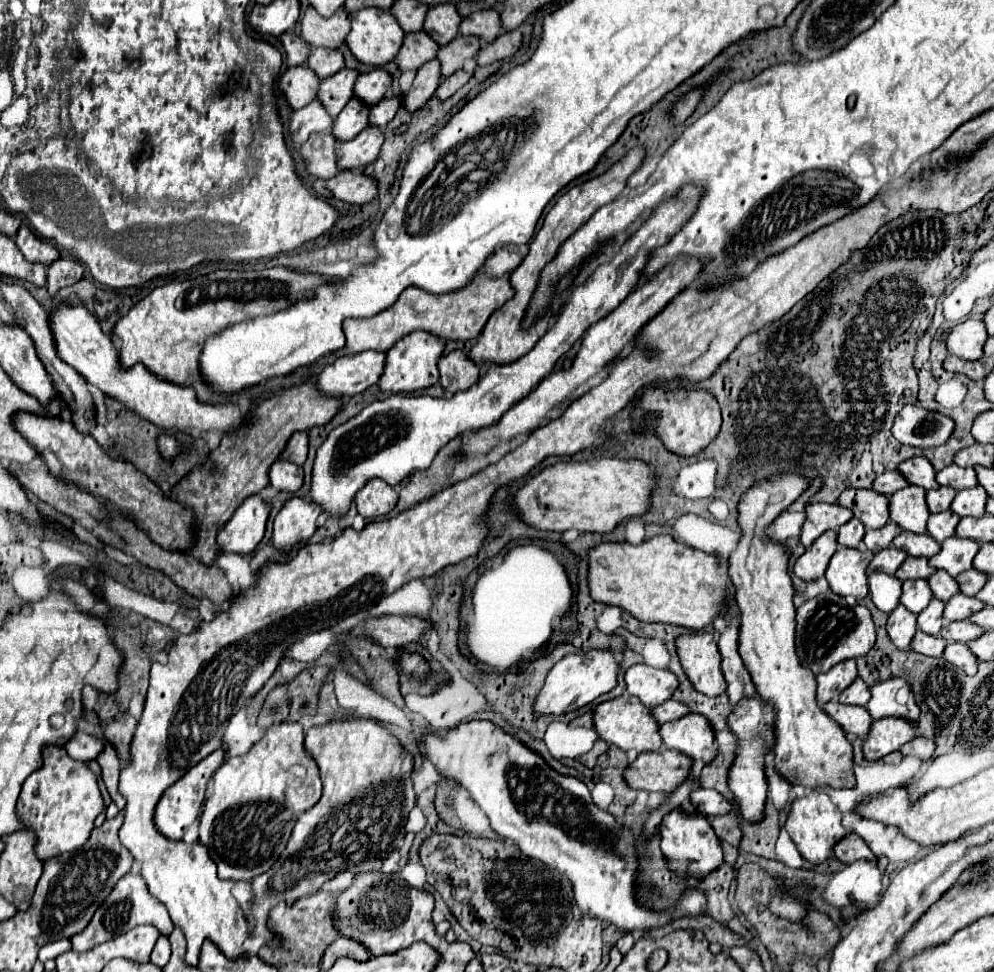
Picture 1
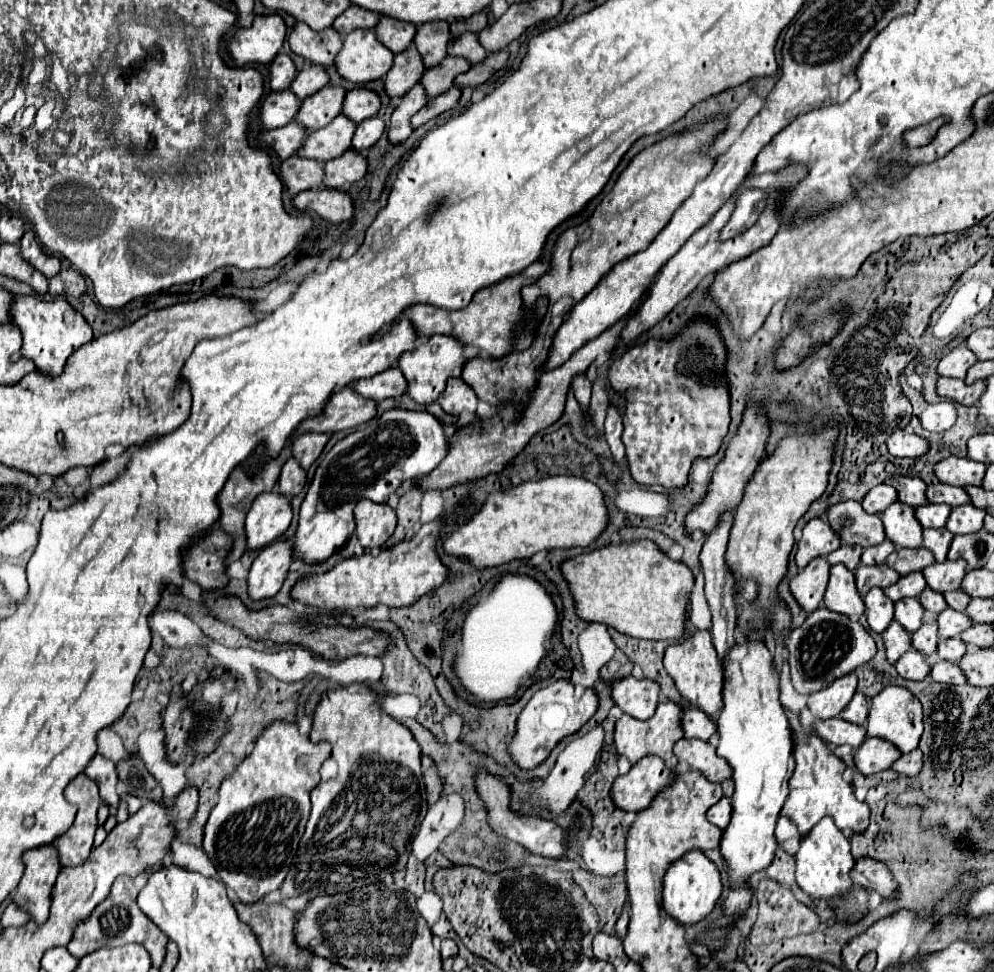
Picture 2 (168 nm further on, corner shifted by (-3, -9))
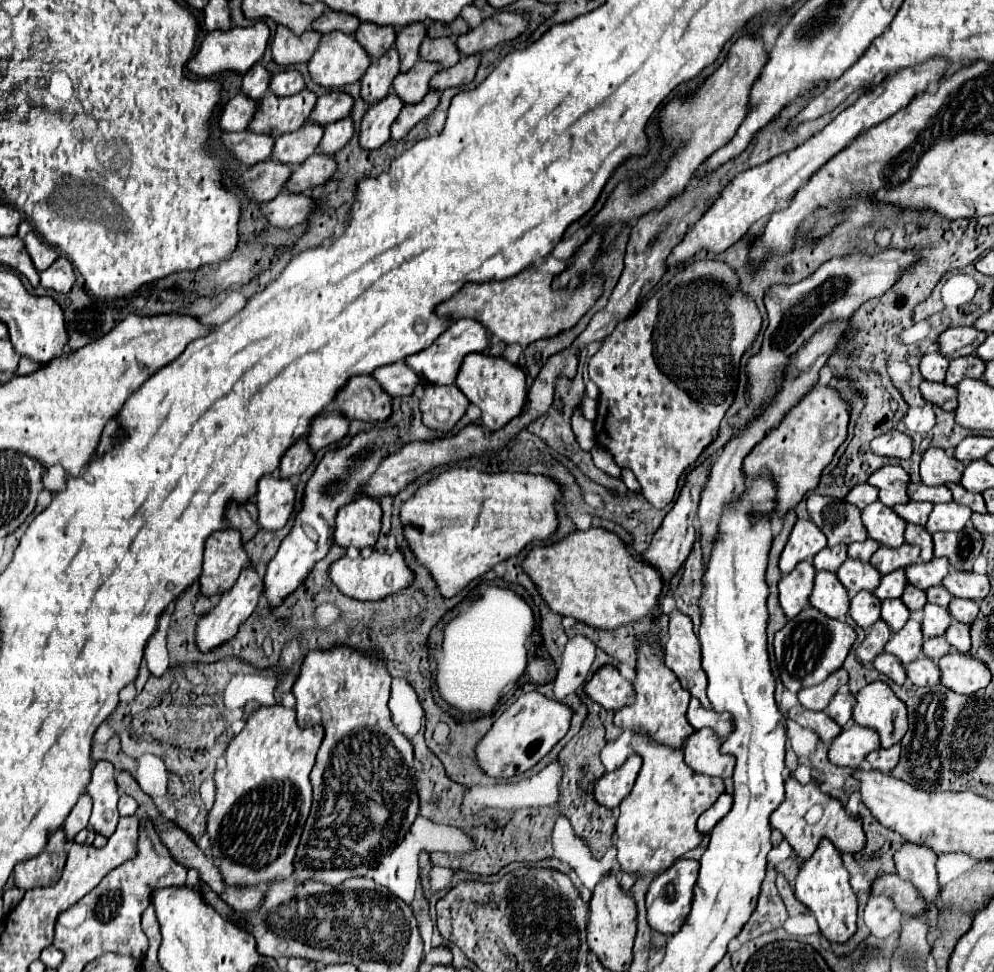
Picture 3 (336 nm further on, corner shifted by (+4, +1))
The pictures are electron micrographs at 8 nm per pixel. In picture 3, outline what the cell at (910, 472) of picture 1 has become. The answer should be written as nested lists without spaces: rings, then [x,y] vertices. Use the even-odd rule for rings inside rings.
[[[885,465],[869,477],[869,483],[879,489],[879,501],[887,507],[897,503],[907,503],[907,485],[909,473],[897,465]]]

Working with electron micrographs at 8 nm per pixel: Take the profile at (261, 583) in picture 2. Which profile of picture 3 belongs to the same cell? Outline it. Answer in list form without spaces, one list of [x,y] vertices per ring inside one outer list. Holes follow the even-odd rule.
[[[249,563],[249,567],[245,567],[241,571],[237,583],[227,593],[223,593],[219,605],[215,609],[211,609],[205,617],[201,617],[201,621],[197,625],[197,647],[201,651],[211,651],[213,647],[229,641],[237,633],[237,627],[255,611],[261,595],[263,595],[263,577],[257,573],[253,563]]]

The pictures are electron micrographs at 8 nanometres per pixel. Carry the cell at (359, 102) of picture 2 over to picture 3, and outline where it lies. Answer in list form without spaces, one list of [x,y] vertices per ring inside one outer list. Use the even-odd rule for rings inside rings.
[[[329,91],[319,97],[315,109],[309,115],[309,121],[319,123],[319,125],[329,125],[335,123],[351,113],[353,107],[353,97],[343,91]]]

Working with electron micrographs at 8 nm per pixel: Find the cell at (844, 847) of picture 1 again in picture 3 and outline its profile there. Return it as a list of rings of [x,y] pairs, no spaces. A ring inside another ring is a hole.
[[[877,875],[877,879],[871,883],[871,895],[889,897],[895,903],[895,907],[905,915],[919,915],[919,911],[925,909],[925,901],[919,897],[915,887],[911,887],[911,883],[905,883],[897,875]]]

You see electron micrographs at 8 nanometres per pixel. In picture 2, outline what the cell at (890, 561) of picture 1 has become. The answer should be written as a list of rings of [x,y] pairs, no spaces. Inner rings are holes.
[[[886,563],[882,565],[858,565],[858,569],[854,569],[854,579],[856,579],[856,589],[858,593],[864,597],[872,587],[880,587],[886,589],[890,585],[894,585],[900,575],[894,573],[894,569],[890,569]]]

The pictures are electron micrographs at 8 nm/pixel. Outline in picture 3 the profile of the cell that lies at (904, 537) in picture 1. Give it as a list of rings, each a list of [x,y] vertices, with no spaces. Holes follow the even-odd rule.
[[[905,543],[903,547],[879,547],[873,557],[871,557],[871,565],[875,569],[879,569],[883,575],[895,571],[895,569],[905,569],[913,563],[919,561],[919,547]]]

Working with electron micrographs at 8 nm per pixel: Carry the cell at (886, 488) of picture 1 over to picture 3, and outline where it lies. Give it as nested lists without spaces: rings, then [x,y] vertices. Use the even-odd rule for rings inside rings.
[[[863,483],[863,485],[855,485],[849,493],[847,493],[847,501],[857,505],[859,509],[865,509],[869,503],[877,501],[879,497],[879,491],[875,491],[875,487],[871,487],[869,483]]]

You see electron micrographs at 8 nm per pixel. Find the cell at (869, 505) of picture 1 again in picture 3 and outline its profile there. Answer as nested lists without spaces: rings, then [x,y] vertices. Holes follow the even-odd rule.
[[[811,493],[807,497],[807,509],[813,523],[827,535],[829,547],[867,539],[867,529],[861,521],[861,509],[845,499],[831,499]]]

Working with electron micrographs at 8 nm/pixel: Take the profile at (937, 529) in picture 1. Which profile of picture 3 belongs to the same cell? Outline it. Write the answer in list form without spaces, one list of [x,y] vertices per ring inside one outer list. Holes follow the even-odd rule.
[[[907,525],[905,541],[921,547],[921,561],[931,561],[933,559],[933,539],[931,539],[931,533],[925,527]]]

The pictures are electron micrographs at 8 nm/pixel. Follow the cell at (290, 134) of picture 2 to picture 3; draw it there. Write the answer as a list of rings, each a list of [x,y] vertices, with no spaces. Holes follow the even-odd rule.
[[[255,131],[227,133],[221,137],[221,141],[247,167],[269,159],[273,145],[275,145],[275,139],[271,135],[255,135]]]

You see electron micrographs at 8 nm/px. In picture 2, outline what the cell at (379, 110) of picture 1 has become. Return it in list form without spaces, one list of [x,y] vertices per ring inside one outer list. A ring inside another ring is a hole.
[[[378,117],[366,119],[366,121],[356,125],[350,149],[354,149],[354,151],[366,151],[368,147],[372,147],[380,139],[382,133],[384,133],[384,121],[382,119],[378,119]]]

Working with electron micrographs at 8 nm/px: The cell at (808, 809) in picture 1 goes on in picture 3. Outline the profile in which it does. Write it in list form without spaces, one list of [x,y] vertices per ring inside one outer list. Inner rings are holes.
[[[821,839],[819,847],[811,855],[811,859],[805,859],[801,863],[797,877],[795,877],[795,897],[813,911],[813,915],[817,917],[817,923],[819,923],[819,931],[829,941],[843,943],[855,933],[855,929],[857,929],[857,925],[855,925],[857,895],[851,889],[849,873],[845,869],[843,857],[839,855],[839,851],[835,851],[835,845],[829,839]]]

